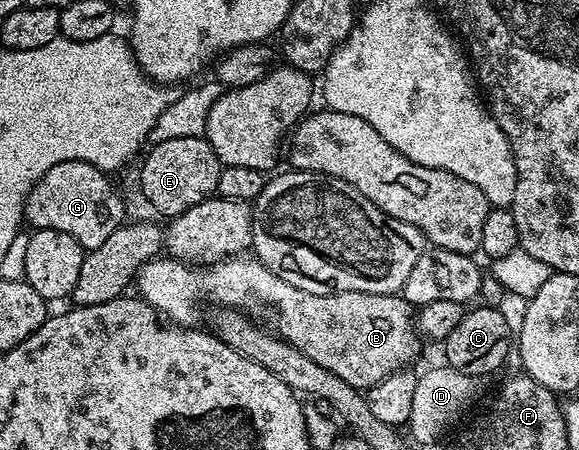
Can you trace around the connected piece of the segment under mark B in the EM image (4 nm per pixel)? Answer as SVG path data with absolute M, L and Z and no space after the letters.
M156 257L150 259L144 267L140 268L137 274L137 287L139 283L138 294L146 301L150 307L155 308L160 316L166 317L172 324L181 327L195 327L198 324L199 311L195 308L195 298L198 295L208 295L212 299L212 304L229 307L232 309L242 309L247 313L255 313L251 311L272 311L271 319L275 322L274 330L279 338L285 340L289 345L293 345L301 353L305 353L305 357L309 357L313 361L317 361L317 365L321 365L325 369L329 369L329 373L335 373L337 377L341 377L341 381L349 381L349 385L360 389L366 389L377 385L377 381L381 381L385 377L389 377L395 371L404 370L408 366L407 363L419 351L420 336L417 334L417 323L413 318L413 308L411 304L403 300L402 294L398 295L374 295L373 293L365 293L364 291L338 291L335 295L314 295L313 293L305 293L305 289L297 289L293 285L289 285L285 281L281 281L281 277L274 275L264 263L260 263L254 257L228 257L222 261L216 261L210 265L192 265L183 262L182 259L172 259L170 257Z

